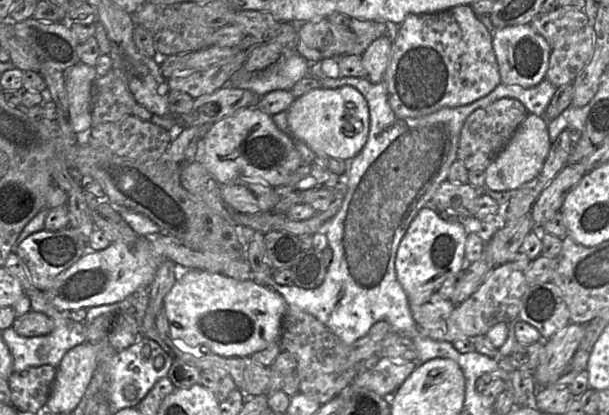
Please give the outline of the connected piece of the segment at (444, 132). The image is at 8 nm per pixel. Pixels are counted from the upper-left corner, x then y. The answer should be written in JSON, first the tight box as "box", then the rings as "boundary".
{"box":[270,77,557,345],"boundary":[[[358,77],[316,79],[320,80],[322,88],[337,89],[351,86],[364,96],[370,114],[368,139],[363,149],[352,160],[346,161],[350,162],[349,169],[343,176],[347,183],[346,195],[339,211],[328,222],[325,222],[323,231],[327,237],[328,246],[332,250],[332,260],[327,267],[323,282],[315,289],[280,284],[270,286],[270,288],[279,293],[288,306],[294,306],[315,316],[346,345],[367,335],[370,327],[377,321],[387,321],[399,335],[406,335],[410,338],[420,336],[419,326],[412,316],[408,297],[397,279],[396,254],[411,222],[422,208],[431,205],[431,200],[441,183],[447,180],[451,165],[458,160],[460,132],[466,119],[475,110],[502,98],[517,99],[529,114],[543,116],[557,87],[546,78],[529,88],[500,83],[488,95],[471,104],[442,108],[434,113],[416,118],[400,118],[396,116],[390,106],[388,88],[384,80],[373,84],[366,78]]]}

